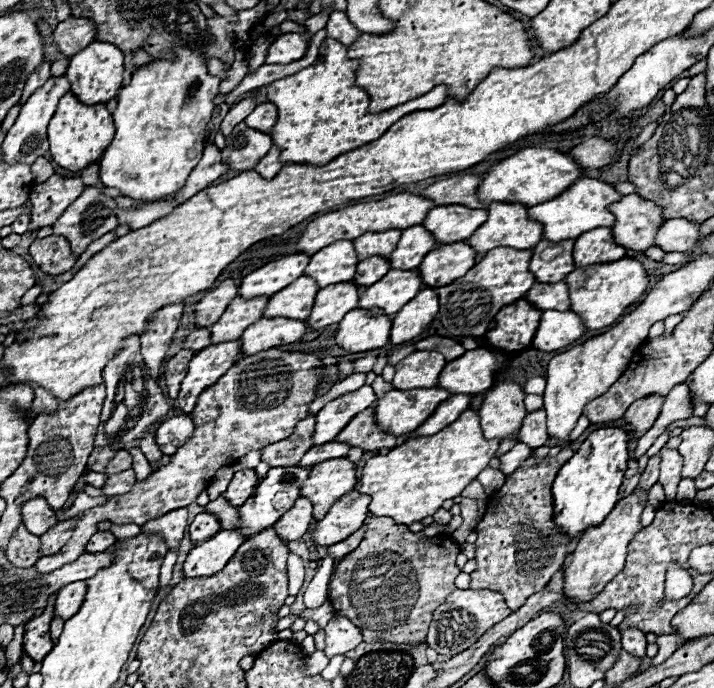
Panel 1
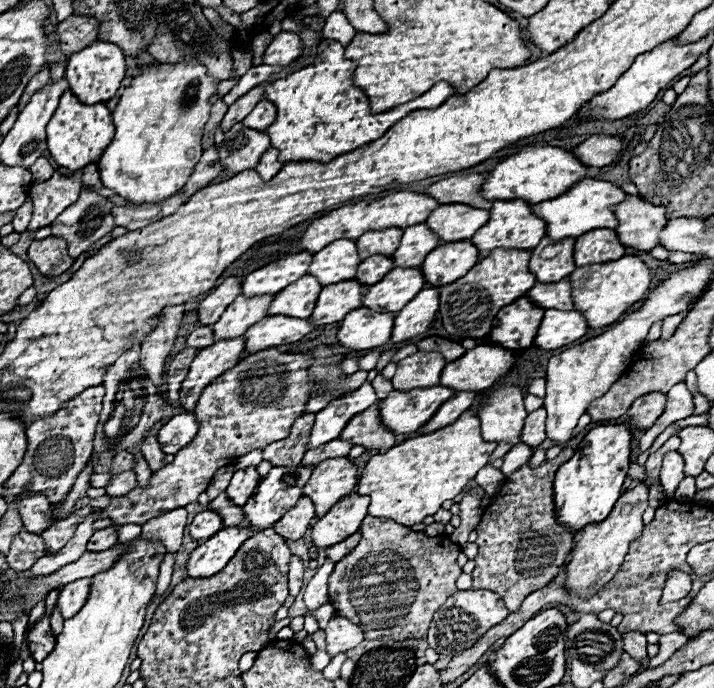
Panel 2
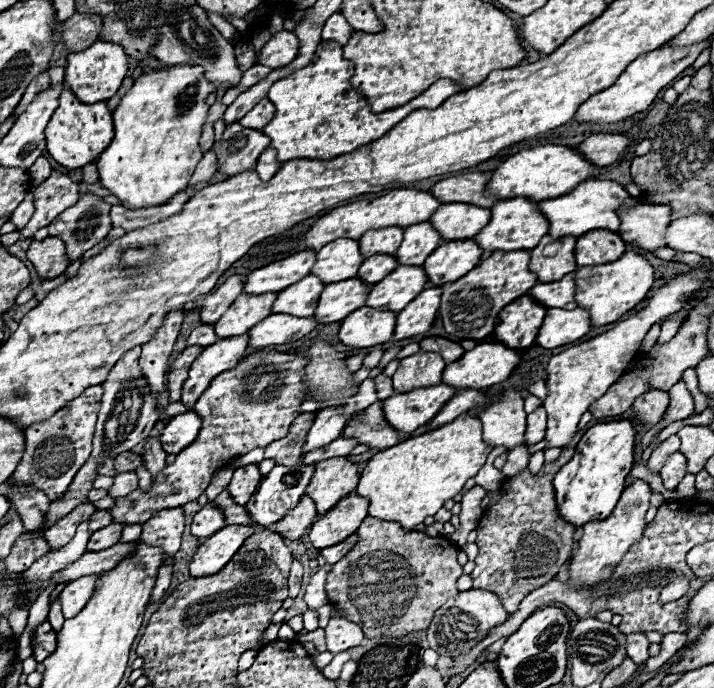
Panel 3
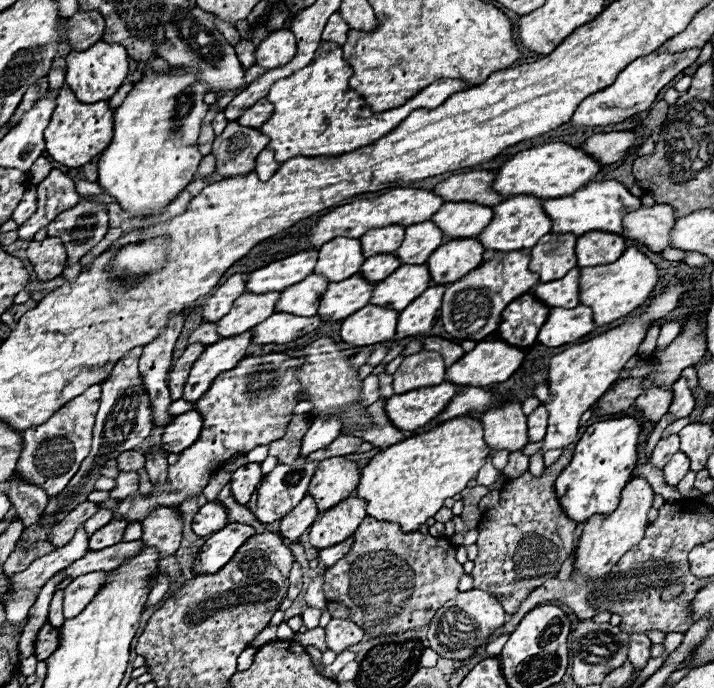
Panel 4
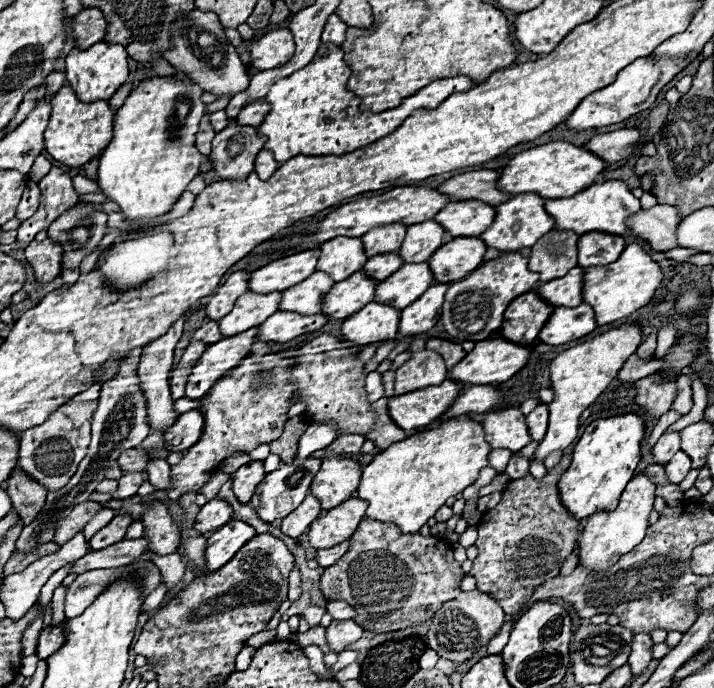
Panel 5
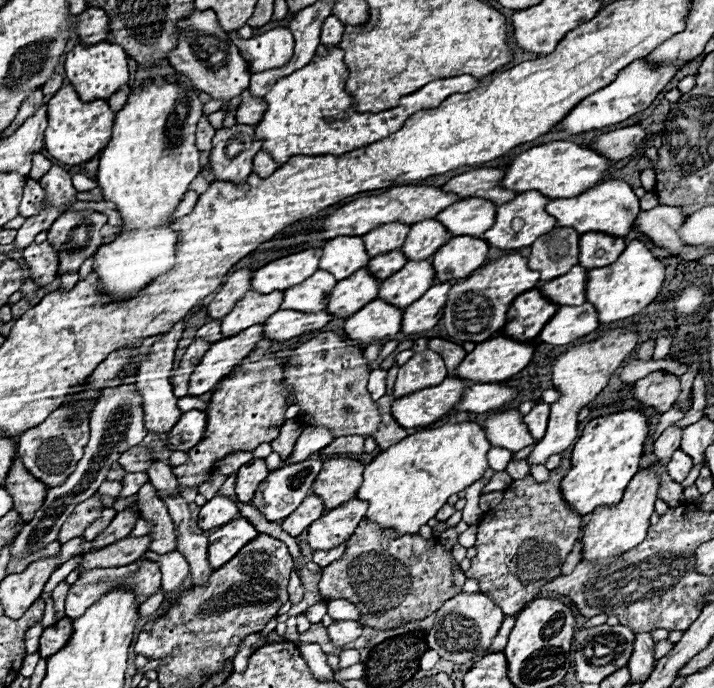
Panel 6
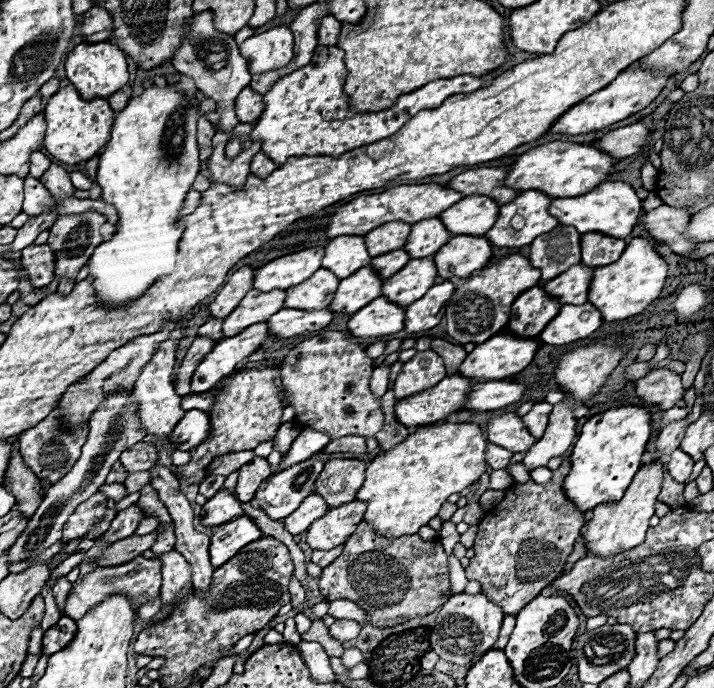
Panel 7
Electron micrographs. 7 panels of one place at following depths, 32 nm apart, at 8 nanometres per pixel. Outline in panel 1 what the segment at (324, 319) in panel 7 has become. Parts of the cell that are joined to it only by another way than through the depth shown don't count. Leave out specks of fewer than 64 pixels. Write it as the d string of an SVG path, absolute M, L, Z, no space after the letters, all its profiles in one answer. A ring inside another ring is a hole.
M262 318L260 322L248 326L242 334L244 342L244 356L258 354L262 350L282 346L282 344L292 344L300 340L310 326L304 320L290 320L290 318Z

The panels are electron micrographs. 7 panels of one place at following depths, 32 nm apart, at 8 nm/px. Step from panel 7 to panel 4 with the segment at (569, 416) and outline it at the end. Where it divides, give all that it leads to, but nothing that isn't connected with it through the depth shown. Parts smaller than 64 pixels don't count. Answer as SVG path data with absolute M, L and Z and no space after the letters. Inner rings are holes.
M682 282L672 288L666 288L658 296L652 298L648 310L644 314L640 314L638 318L632 318L632 320L620 324L618 328L612 328L612 330L608 330L584 344L568 348L552 358L550 368L548 368L548 372L550 372L548 388L552 392L552 396L546 402L550 418L548 418L548 432L542 440L542 448L538 450L540 456L544 456L548 450L564 450L568 444L574 442L574 438L578 434L580 416L610 388L610 384L614 384L618 380L618 374L624 368L624 364L638 352L638 346L644 340L644 334L646 334L646 328L650 326L650 322L664 318L674 308L678 308L678 302L684 296L684 292L688 292L692 288L694 288L692 282Z

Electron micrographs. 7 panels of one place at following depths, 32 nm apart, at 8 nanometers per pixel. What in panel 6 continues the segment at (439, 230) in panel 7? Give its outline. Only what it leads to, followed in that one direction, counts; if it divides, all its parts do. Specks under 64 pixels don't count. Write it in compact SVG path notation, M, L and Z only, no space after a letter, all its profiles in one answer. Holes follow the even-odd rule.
M432 218L428 222L416 222L416 226L410 226L402 250L408 260L424 260L430 258L448 240L450 240L448 230L436 218Z

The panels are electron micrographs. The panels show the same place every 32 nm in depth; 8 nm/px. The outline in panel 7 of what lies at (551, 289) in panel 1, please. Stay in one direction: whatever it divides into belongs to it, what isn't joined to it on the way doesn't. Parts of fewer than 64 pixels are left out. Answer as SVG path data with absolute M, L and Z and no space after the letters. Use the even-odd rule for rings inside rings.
M576 264L570 270L566 270L564 274L548 280L544 284L544 288L550 296L558 298L562 304L580 306L580 304L588 302L588 290L590 290L592 274L594 274L594 268Z

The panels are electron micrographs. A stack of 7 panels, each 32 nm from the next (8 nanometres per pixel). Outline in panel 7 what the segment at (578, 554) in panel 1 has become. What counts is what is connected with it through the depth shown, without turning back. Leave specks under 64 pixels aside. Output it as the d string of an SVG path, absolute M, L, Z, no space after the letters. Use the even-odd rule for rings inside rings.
M660 462L644 464L636 472L636 476L634 476L632 484L628 486L628 490L624 492L622 500L598 504L592 510L592 520L588 522L588 528L584 534L588 552L608 556L608 554L618 554L620 550L634 548L640 542L644 542L646 530L650 526L648 520L654 516L654 506L658 502L662 480L664 480L664 464L660 464Z

